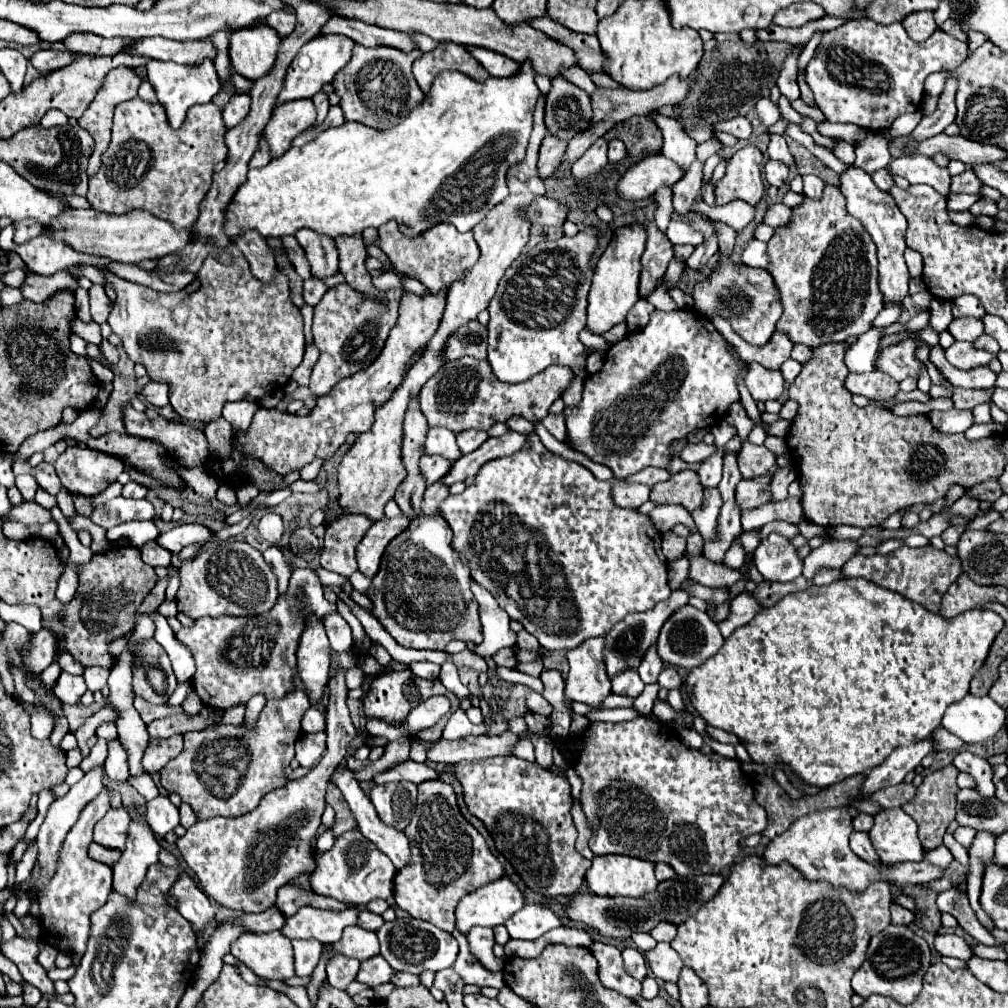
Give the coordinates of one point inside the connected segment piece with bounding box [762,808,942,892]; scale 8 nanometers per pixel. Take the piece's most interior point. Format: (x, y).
(817, 845)

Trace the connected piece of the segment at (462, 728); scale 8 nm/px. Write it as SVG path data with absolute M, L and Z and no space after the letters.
M459 708L449 718L444 728L442 738L447 740L457 740L469 735L484 735L486 732L487 728L485 723L481 723L479 725L472 724L469 721L466 712Z

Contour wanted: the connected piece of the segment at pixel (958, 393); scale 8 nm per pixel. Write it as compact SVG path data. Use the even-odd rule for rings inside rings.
M942 376L942 388L952 390L954 406L960 408L960 410L972 410L976 404L980 404L980 402L988 402L988 400L992 398L992 390L966 390L966 388L950 386L946 376Z

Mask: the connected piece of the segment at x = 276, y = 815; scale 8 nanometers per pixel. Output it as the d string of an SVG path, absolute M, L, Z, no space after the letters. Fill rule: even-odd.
M332 650L330 658L332 658L332 662L338 664L338 670L332 674L332 678L328 682L328 690L330 690L328 714L326 714L328 748L326 748L324 758L320 758L320 762L304 778L288 780L286 786L282 786L280 790L274 790L274 792L266 794L256 810L252 810L252 812L248 812L244 816L238 816L238 818L198 820L176 842L180 852L182 852L182 858L184 858L186 866L192 870L194 878L200 880L202 890L210 898L216 898L216 902L220 902L222 906L228 906L228 908L234 908L234 910L244 910L244 912L268 910L272 906L272 902L276 900L276 890L280 886L288 884L292 878L296 878L302 872L310 874L314 870L314 856L310 852L310 840L314 838L314 834L316 834L316 830L320 826L320 816L324 812L324 794L326 794L326 784L330 780L330 774L334 772L338 762L344 758L344 748L354 738L360 738L362 742L368 742L372 738L366 732L360 732L360 730L354 728L354 724L350 720L348 706L346 706L348 688L346 688L346 680L344 678L346 678L346 670L348 668L342 666L342 664L356 664L356 654L352 650L346 650L346 652L334 652Z

